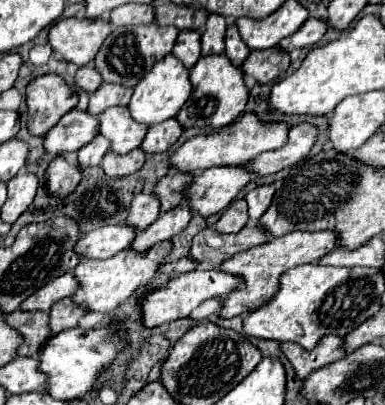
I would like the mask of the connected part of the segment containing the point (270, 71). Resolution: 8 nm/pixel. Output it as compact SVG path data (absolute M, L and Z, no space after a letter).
M280 47L266 51L252 51L242 65L244 75L254 77L258 83L270 83L286 73L290 65L290 55Z

